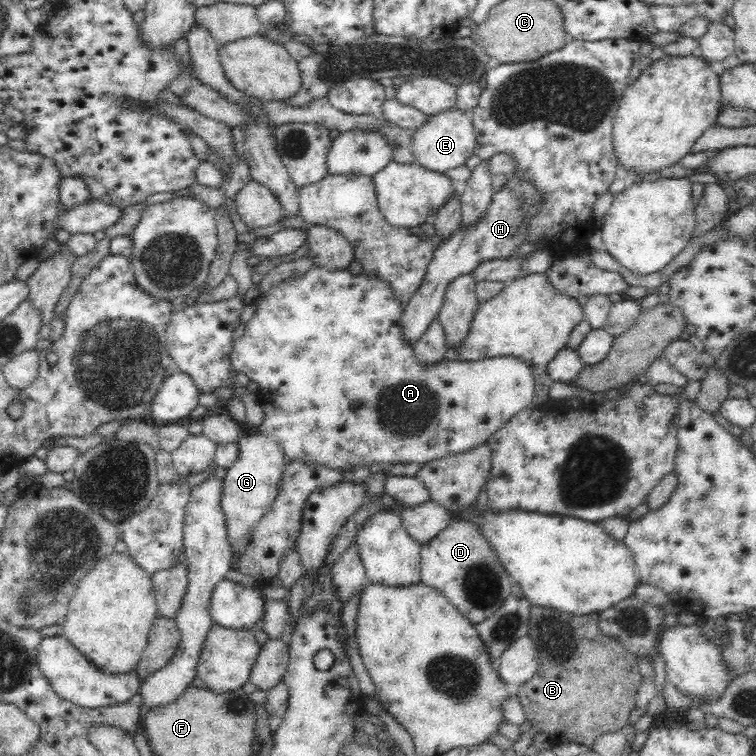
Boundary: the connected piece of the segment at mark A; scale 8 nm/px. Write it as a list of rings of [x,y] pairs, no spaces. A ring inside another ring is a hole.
[[[313,265],[300,276],[289,276],[273,284],[256,301],[256,310],[245,324],[244,336],[233,344],[230,361],[236,372],[242,371],[250,381],[258,385],[259,393],[256,395],[256,400],[264,410],[264,418],[256,430],[262,436],[270,436],[274,439],[274,442],[283,450],[286,463],[305,462],[334,471],[354,471],[359,467],[369,468],[374,462],[383,465],[416,462],[423,465],[434,459],[444,458],[450,454],[460,454],[486,443],[488,438],[500,430],[510,418],[518,415],[522,410],[533,407],[536,394],[534,391],[536,371],[518,358],[498,356],[476,361],[440,360],[430,366],[419,362],[413,344],[405,338],[402,331],[404,303],[396,297],[396,293],[390,288],[390,283],[382,277],[370,275],[364,271],[352,274],[347,268],[330,269],[330,267]]]

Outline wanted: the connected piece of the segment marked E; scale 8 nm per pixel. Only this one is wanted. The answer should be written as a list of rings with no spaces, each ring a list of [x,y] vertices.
[[[458,105],[445,108],[429,117],[412,131],[411,151],[414,153],[416,164],[442,173],[464,164],[473,154],[476,136],[473,130],[472,111],[460,109]]]

